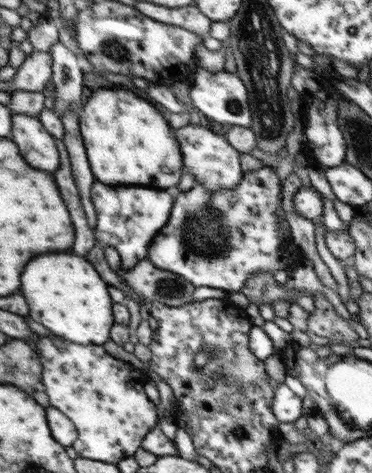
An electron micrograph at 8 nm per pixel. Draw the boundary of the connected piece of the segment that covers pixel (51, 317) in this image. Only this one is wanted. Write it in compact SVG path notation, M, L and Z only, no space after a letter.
M48 253L36 255L28 261L28 269L20 273L20 295L28 305L28 319L44 325L50 333L72 343L100 345L111 335L113 311L106 283L90 267L90 263L76 255Z

